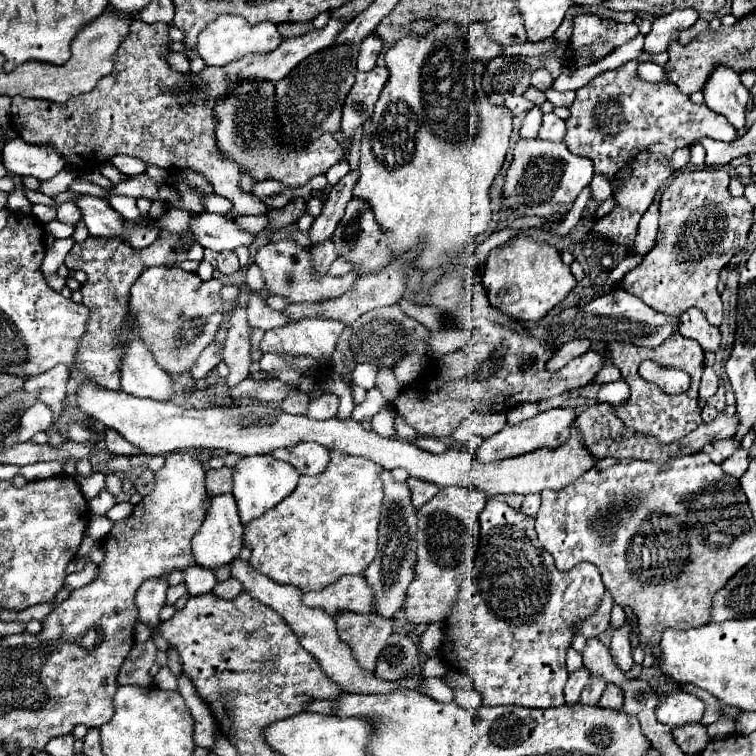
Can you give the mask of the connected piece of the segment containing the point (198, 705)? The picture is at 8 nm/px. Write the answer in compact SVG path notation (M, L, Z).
M183 674L177 678L177 684L179 684L179 692L181 696L185 698L191 714L193 714L193 720L195 720L195 732L193 732L193 740L197 746L203 746L207 750L211 750L213 746L213 732L215 732L215 722L213 722L213 716L209 712L209 708L201 702L201 698L197 696L195 688L191 686L191 680L185 678Z

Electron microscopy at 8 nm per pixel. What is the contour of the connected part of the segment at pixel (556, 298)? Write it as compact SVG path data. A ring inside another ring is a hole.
M513 238L489 252L483 272L483 284L491 306L499 308L519 322L527 322L529 326L533 326L551 308L555 308L569 296L569 292L577 286L577 280L571 274L569 266L561 262L555 246L539 244L531 238Z

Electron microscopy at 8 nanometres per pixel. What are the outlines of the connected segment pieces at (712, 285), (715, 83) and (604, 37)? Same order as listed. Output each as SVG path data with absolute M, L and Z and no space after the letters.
M723 170L679 172L661 194L661 218L655 248L643 262L625 274L621 286L647 306L663 314L679 316L687 308L699 308L709 324L719 326L723 306L717 292L719 270L745 248L753 224L753 206L729 194L729 174Z
M727 66L715 68L713 76L709 76L709 82L703 88L703 94L705 104L713 112L725 116L729 124L733 124L737 130L745 128L749 90L741 84L737 72Z
M579 10L575 14L573 36L569 40L569 58L573 58L585 46L593 46L593 58L601 60L603 56L611 54L615 48L629 42L637 34L639 34L639 30L637 30L637 24L633 24L633 22L603 26L599 22L599 16Z

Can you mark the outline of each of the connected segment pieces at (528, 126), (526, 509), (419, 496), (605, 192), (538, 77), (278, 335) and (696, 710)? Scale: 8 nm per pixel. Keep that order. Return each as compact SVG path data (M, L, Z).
M537 106L525 114L525 118L521 122L521 138L537 138L537 132L541 126L541 116L543 116L543 112Z
M529 494L529 496L525 496L525 500L523 500L521 512L523 512L523 514L527 514L527 516L535 516L535 514L537 514L537 510L539 510L539 504L541 504L539 494Z
M407 478L407 484L411 488L411 500L413 500L415 508L423 506L427 500L431 500L439 492L437 484L425 482L425 480L419 480L419 478Z
M595 174L593 176L591 192L593 192L593 198L597 198L597 200L607 200L613 194L611 192L611 182L607 180L605 174Z
M545 68L535 70L533 76L531 76L531 86L539 88L539 90L547 90L551 86L551 82L553 82L553 78L551 78L551 74Z
M305 318L291 322L283 328L273 328L265 332L259 348L261 352L273 354L309 354L317 358L321 364L327 364L343 328L345 324L337 320Z
M673 690L661 698L661 702L655 708L655 716L659 722L667 726L681 726L689 722L699 722L703 716L703 702L685 692L685 690Z

